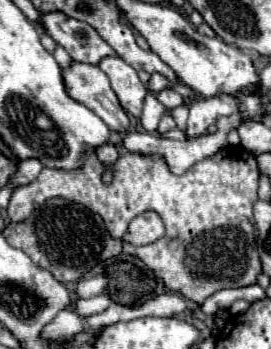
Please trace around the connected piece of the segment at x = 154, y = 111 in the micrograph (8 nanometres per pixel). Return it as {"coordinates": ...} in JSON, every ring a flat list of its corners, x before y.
{"coordinates":[[147,93,147,99,145,99,145,109,143,109,143,117,141,117,141,123,145,127,145,131,153,133,157,129,157,123,161,121,161,117,167,113,167,107,163,103,159,103,155,99,155,93]]}

